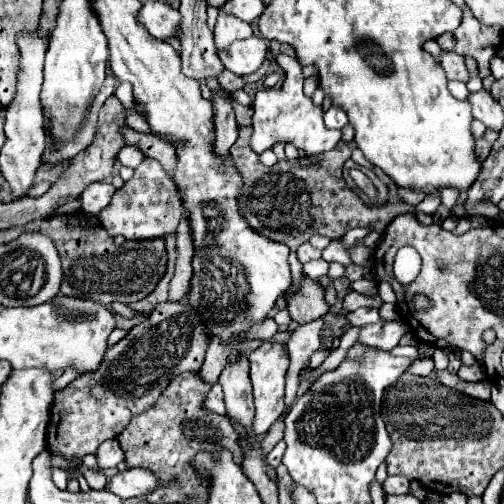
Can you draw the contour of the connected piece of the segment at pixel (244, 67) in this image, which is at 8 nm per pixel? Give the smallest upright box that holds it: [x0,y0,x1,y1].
[218,36,268,76]

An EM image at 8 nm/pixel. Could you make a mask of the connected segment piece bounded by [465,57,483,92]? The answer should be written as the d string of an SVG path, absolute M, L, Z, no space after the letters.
M470 57L466 58L465 62L470 72L470 80L467 82L466 86L470 92L477 92L483 88L483 84L482 79L478 75L476 62Z

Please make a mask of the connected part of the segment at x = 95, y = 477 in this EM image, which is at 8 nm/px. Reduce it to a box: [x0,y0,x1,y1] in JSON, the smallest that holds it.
[82,470,107,488]

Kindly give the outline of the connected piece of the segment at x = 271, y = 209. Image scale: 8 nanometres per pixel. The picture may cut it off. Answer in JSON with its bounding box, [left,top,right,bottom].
[230,126,414,250]

